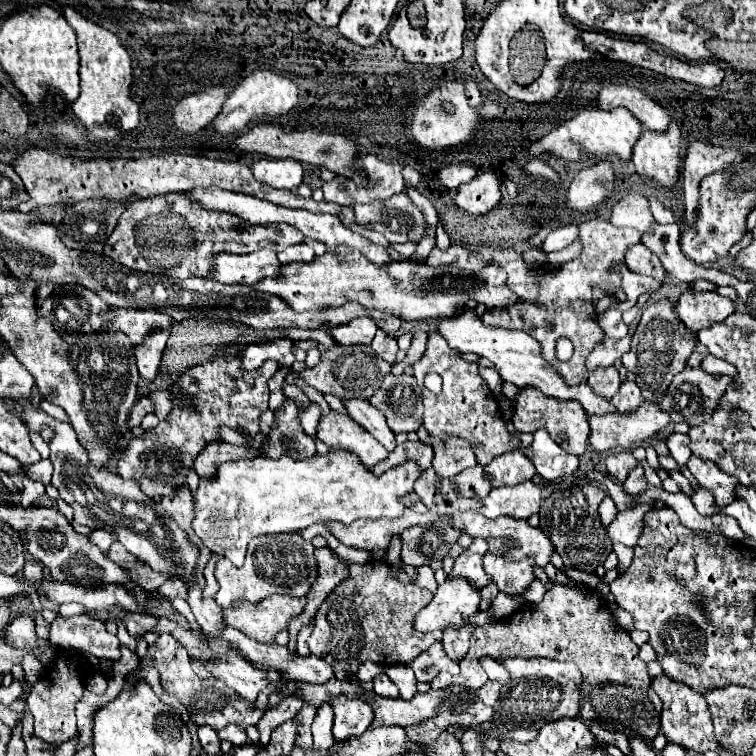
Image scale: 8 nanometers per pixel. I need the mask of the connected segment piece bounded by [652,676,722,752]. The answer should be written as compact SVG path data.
M666 676L654 678L652 688L656 690L656 694L660 696L660 700L664 704L660 730L666 736L668 742L680 744L680 746L684 746L688 750L696 750L696 752L706 752L706 750L722 752L722 746L714 738L714 728L712 728L712 720L710 720L710 712L708 712L708 702L700 694L696 694L688 686L682 686L680 682L674 682Z

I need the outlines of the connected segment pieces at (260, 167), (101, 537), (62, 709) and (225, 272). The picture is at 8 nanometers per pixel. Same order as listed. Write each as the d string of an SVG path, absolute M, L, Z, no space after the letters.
M256 160L252 174L258 182L264 182L278 190L296 190L304 180L304 168L296 160Z
M94 530L88 538L90 538L102 552L108 552L108 548L112 546L112 542L116 540L116 536L110 534L110 532L106 532L106 530Z
M58 652L56 662L46 670L44 678L32 686L28 696L30 712L34 714L34 736L42 738L50 744L62 744L74 738L76 730L76 702L82 698L86 688L86 666L90 654L76 654L76 652Z
M258 250L252 254L218 254L212 264L210 280L220 284L256 284L266 276L280 274L280 262L276 252Z

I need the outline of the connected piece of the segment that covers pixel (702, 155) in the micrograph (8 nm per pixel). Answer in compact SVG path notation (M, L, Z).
M690 142L688 154L682 166L682 192L684 192L684 206L686 206L686 222L694 228L696 208L700 200L700 182L712 172L726 170L728 166L742 160L736 150L722 150L708 142Z

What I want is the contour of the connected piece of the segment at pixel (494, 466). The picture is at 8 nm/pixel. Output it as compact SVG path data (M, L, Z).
M512 450L508 454L502 454L500 458L494 458L488 466L484 466L484 474L492 482L492 486L514 486L520 482L526 482L534 476L532 462L520 452Z

